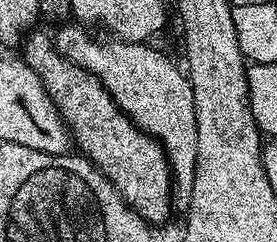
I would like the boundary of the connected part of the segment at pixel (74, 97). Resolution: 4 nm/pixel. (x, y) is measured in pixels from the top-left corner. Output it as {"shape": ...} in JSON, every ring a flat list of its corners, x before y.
{"shape":[[35,28,26,35,20,48,20,56,23,62,40,76,48,96,56,104,66,125,70,127,73,145,77,149,78,146,82,149,79,151,89,157,101,174,118,189,126,204,132,207,147,224,164,221,169,216,170,210,172,211,174,192,174,179,170,176,170,162,166,158,166,149,152,135,146,134,134,125,134,121,119,108,116,100,112,100,112,96,102,87,98,78,74,63,66,61,66,58,53,47,51,35,40,30]]}

